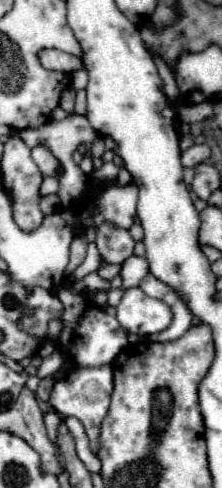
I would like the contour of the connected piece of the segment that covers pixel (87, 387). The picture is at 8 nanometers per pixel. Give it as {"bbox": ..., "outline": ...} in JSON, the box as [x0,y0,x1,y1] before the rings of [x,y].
{"bbox":[49,366,113,454],"outline":[[[101,366],[95,370],[83,370],[83,368],[73,368],[69,370],[59,382],[55,382],[51,396],[49,396],[49,406],[61,414],[63,418],[75,416],[77,420],[83,422],[83,428],[87,432],[91,450],[97,454],[99,452],[99,436],[101,436],[101,422],[109,412],[111,404],[111,392],[113,392],[113,368],[111,366]]]}

